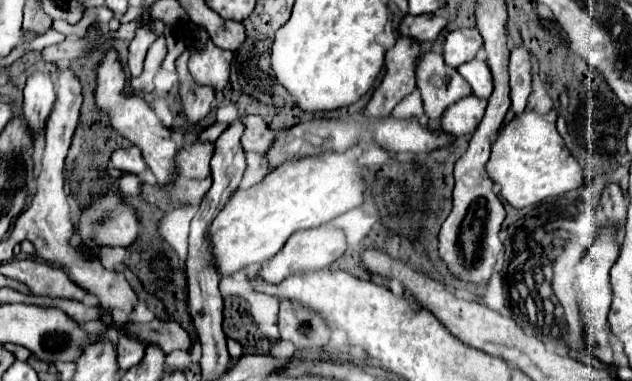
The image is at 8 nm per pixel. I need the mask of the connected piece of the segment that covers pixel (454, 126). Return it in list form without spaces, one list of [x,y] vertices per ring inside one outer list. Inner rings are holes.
[[[470,94],[464,100],[458,100],[456,104],[452,104],[448,112],[444,112],[444,116],[440,118],[442,130],[454,134],[456,138],[472,134],[480,124],[484,110],[486,110],[486,100],[480,100],[478,96]]]

